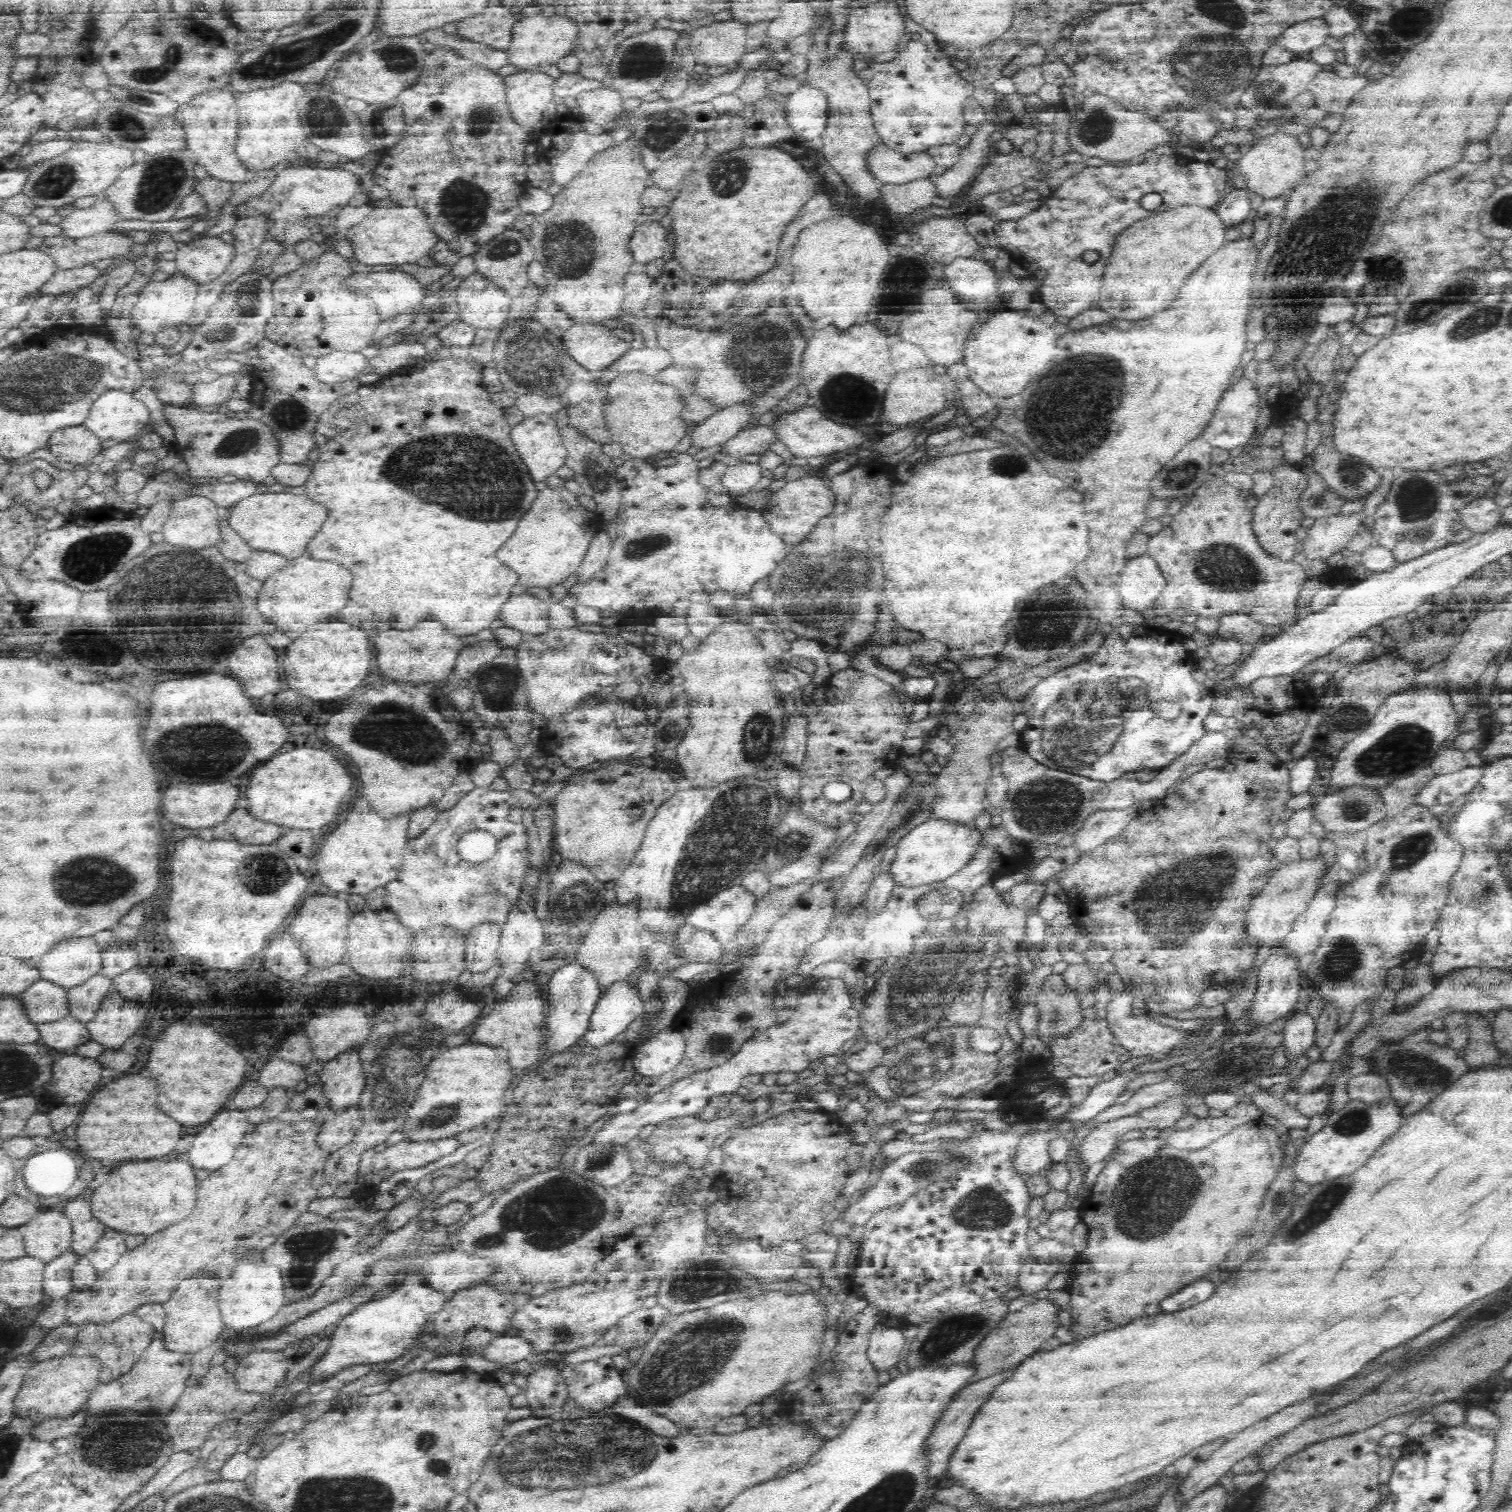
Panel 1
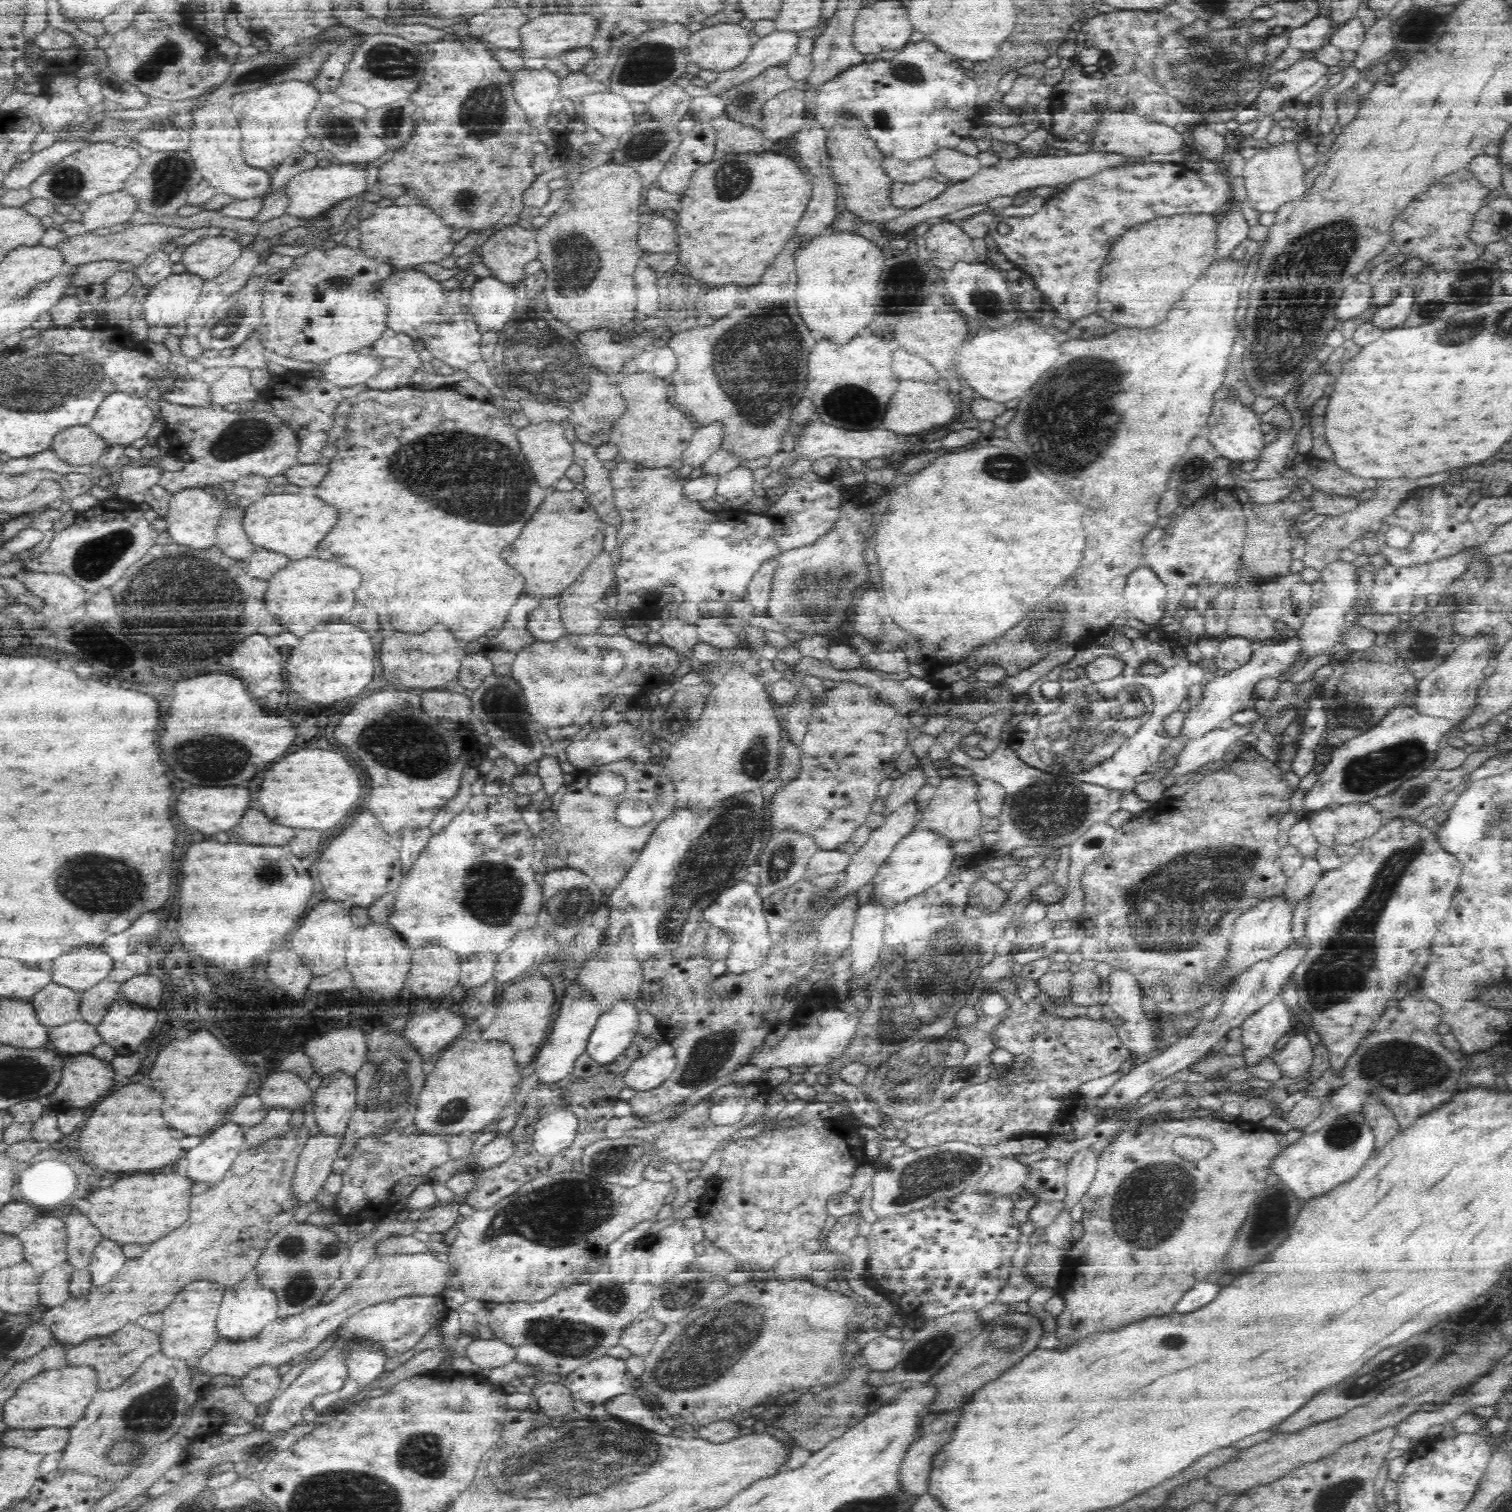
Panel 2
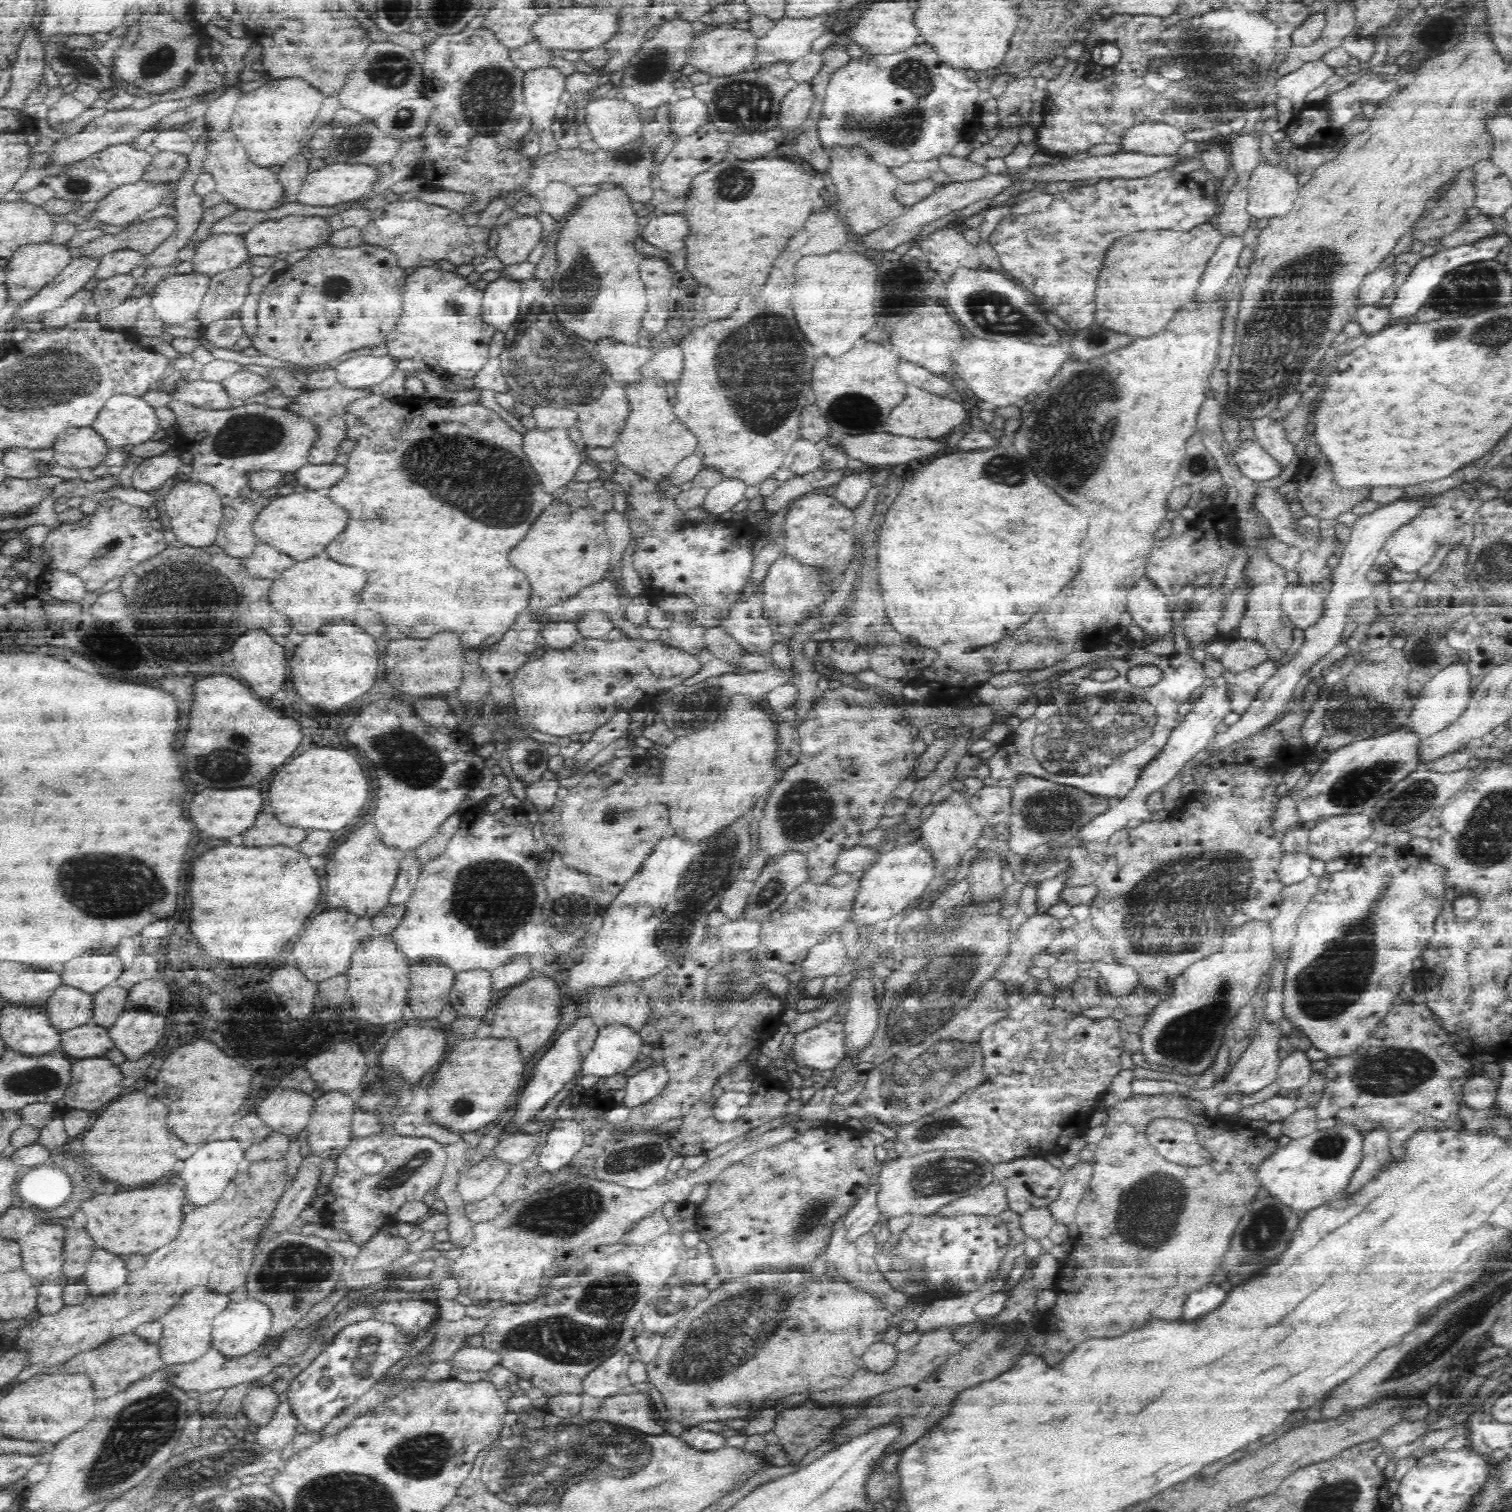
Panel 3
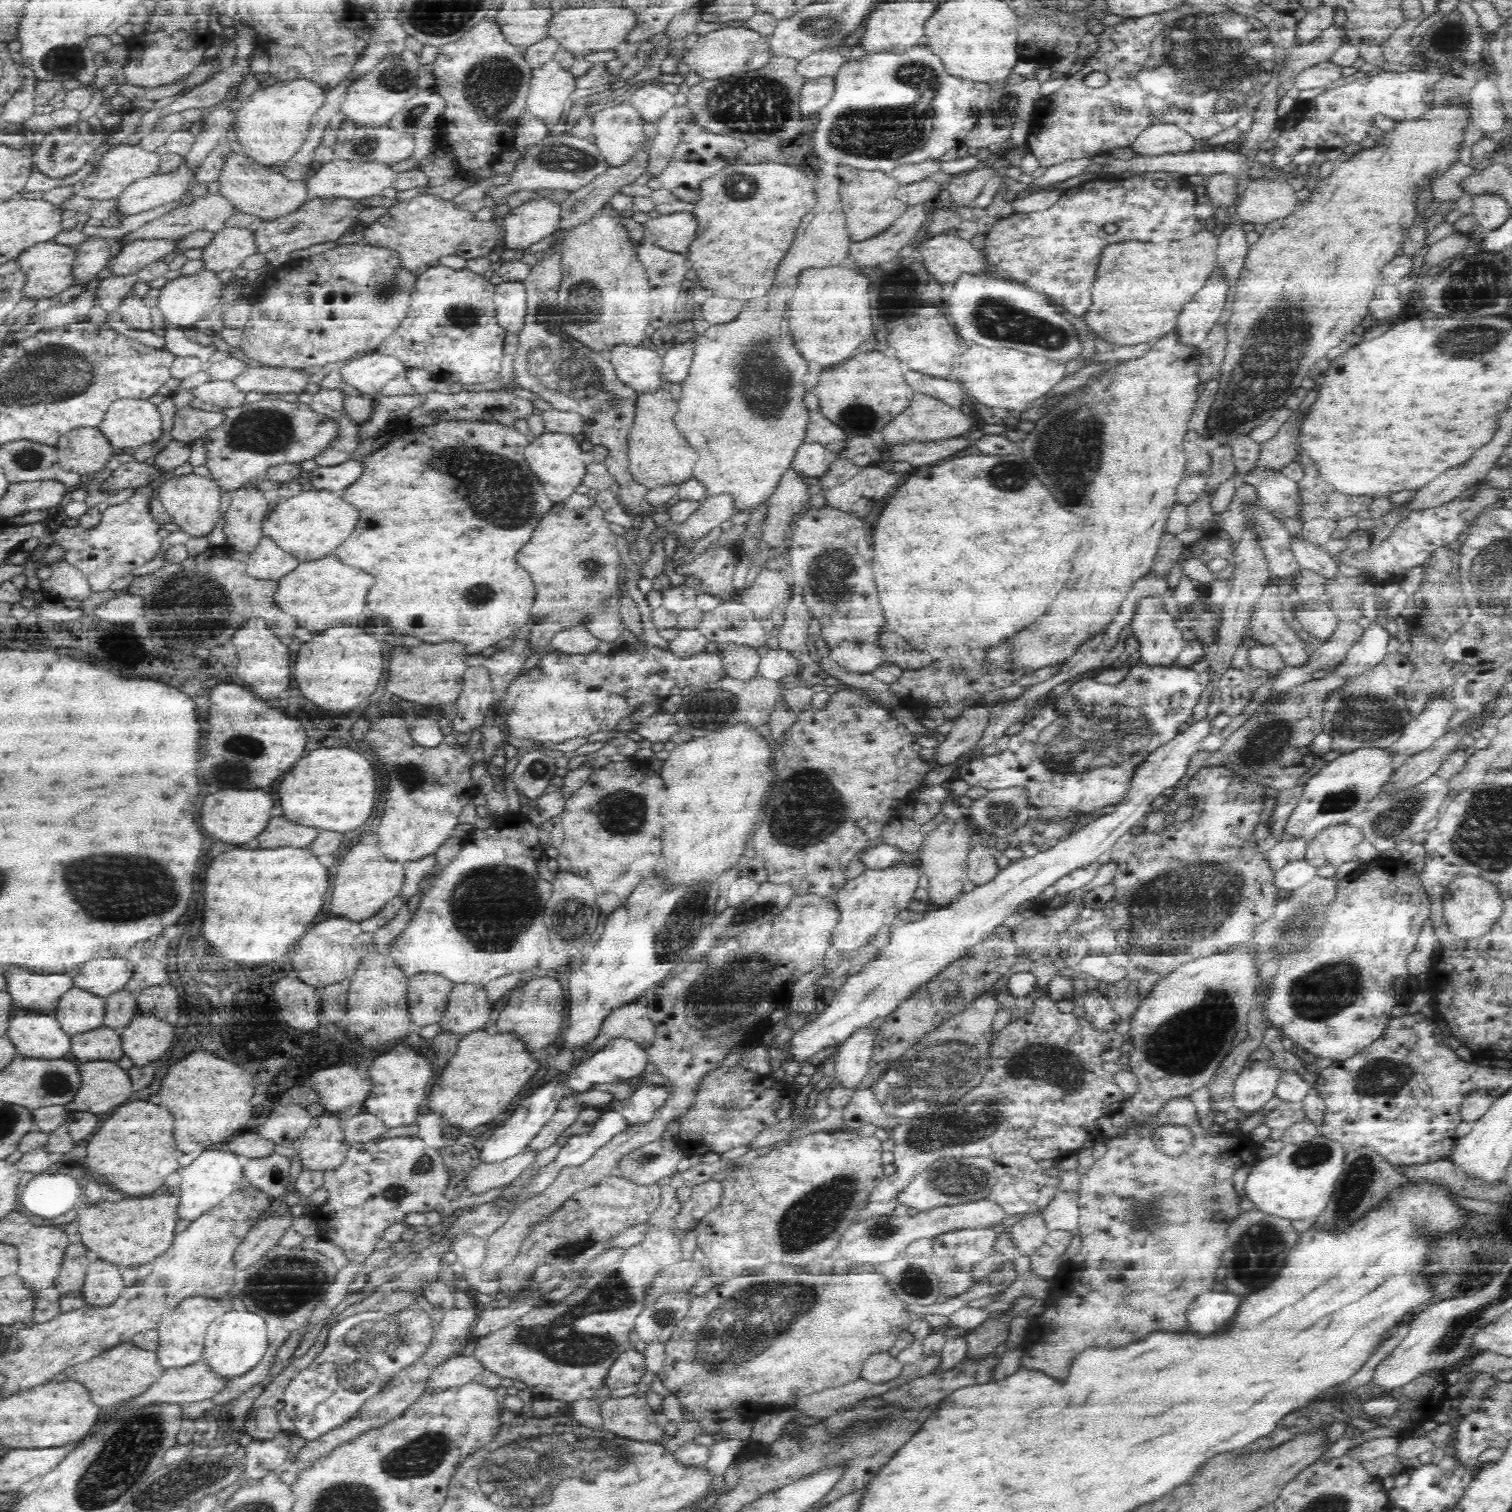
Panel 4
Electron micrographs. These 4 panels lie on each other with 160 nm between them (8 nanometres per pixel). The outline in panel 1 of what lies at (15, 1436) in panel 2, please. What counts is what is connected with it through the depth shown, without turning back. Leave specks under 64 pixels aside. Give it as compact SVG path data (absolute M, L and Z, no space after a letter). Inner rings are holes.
M86 1402L80 1410L66 1418L52 1417L44 1419L35 1426L34 1435L36 1438L52 1442L59 1437L70 1438L76 1434L78 1428L87 1422L90 1416L90 1404Z

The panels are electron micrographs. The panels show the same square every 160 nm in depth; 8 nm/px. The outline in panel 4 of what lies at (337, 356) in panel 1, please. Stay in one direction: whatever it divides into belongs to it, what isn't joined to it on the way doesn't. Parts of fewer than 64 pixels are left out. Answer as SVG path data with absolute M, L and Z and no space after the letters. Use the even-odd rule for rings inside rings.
M373 353L357 356L338 370L340 377L359 394L378 397L380 391L402 371L407 370L401 362L388 355Z

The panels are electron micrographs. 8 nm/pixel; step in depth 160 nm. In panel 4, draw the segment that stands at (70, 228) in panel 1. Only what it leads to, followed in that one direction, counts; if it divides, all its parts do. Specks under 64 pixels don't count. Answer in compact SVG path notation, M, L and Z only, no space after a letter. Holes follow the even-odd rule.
M186 165L166 174L156 173L147 178L140 178L114 198L114 214L123 219L178 200L192 178L192 171Z

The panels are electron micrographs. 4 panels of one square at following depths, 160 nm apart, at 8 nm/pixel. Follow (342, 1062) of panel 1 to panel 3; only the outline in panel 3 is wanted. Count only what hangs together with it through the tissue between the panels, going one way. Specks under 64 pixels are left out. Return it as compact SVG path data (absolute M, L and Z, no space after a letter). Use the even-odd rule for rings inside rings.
M333 1089L314 1099L312 1112L310 1112L310 1118L306 1126L307 1142L311 1147L311 1152L322 1155L326 1159L339 1157L343 1148L346 1148L349 1141L354 1137L352 1123L356 1111L356 1092Z

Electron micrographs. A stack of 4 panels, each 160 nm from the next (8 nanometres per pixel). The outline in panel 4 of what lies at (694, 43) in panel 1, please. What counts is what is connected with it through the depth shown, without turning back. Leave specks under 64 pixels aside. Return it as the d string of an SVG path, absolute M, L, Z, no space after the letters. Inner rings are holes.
M743 26L722 28L699 36L693 48L685 52L682 62L705 79L715 79L762 68L772 57L768 51L768 37Z

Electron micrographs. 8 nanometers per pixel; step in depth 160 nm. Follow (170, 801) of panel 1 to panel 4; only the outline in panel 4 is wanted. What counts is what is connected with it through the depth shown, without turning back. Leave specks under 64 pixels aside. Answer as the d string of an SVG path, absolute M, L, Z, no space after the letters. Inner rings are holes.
M218 790L204 798L200 808L200 824L206 832L218 836L224 842L246 842L264 830L266 822L270 820L270 808L272 800L264 790Z

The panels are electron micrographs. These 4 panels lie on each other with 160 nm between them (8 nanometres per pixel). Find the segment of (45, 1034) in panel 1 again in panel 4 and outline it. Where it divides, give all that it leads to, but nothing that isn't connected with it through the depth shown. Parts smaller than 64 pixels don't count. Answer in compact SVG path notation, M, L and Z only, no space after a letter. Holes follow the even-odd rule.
M100 1026L78 1032L69 1037L70 1054L80 1062L90 1060L116 1061L122 1052L118 1030Z

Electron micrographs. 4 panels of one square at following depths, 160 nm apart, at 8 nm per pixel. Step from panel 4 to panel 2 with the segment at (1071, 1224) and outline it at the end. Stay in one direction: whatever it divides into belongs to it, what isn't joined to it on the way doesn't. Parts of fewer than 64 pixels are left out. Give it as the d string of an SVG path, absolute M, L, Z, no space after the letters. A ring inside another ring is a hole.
M1091 1146L1076 1153L1067 1166L1067 1195L1064 1198L1066 1208L1071 1209L1076 1205L1097 1171L1098 1159L1102 1153L1092 1150Z

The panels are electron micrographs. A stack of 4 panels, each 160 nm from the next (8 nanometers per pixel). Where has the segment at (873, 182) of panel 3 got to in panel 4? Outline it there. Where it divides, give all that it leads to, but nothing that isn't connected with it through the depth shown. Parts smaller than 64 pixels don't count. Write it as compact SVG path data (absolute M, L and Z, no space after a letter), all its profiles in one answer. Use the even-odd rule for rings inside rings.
M851 164L837 166L840 176L840 196L843 213L847 216L847 229L852 240L866 240L871 236L884 232L893 220L901 215L906 205L896 198L896 191L901 183L893 179L891 174L882 170L858 168Z

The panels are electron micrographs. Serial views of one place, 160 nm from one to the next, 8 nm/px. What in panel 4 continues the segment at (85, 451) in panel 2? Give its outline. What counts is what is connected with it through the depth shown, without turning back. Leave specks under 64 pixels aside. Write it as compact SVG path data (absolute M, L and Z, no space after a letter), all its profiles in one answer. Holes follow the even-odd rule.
M98 427L65 431L54 447L63 469L84 476L103 471L116 452Z

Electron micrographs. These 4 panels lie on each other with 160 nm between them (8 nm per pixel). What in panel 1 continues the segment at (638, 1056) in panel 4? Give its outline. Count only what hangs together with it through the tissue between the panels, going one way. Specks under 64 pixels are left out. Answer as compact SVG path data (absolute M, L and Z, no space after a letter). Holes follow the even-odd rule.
M614 980L608 987L596 1002L583 1034L590 1046L604 1046L644 1012L644 1000L640 1000L639 988L634 984Z

